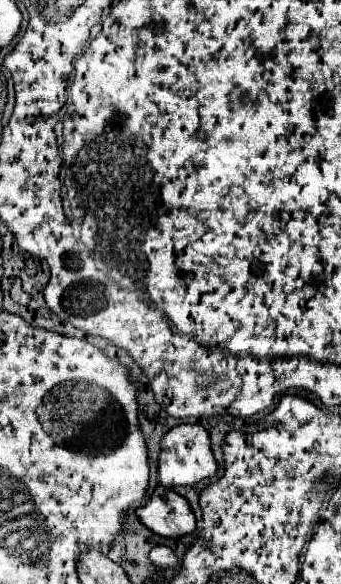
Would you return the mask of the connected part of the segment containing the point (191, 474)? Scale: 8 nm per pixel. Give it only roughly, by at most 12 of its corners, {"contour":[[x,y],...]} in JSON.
{"contour":[[173,427],[161,441],[163,487],[197,485],[219,471],[209,431]]}

